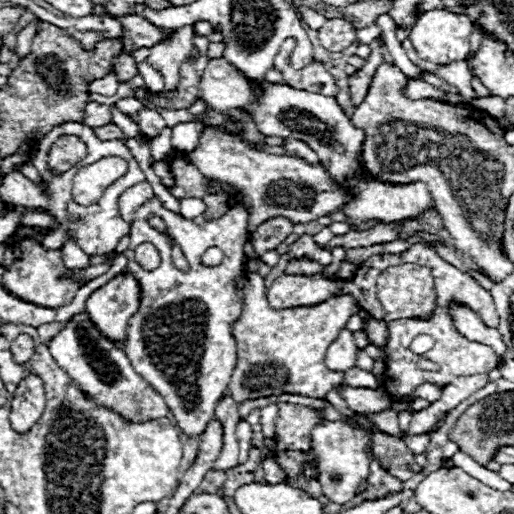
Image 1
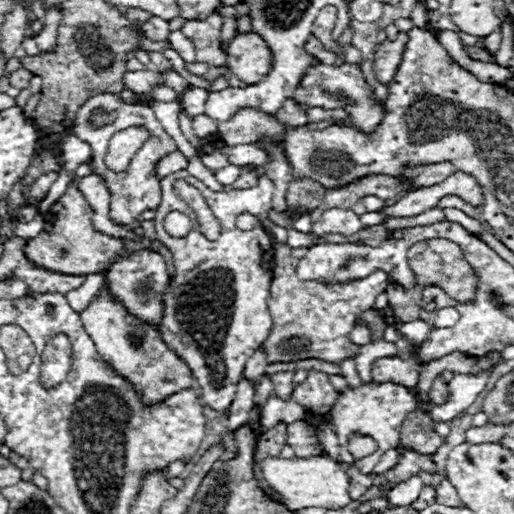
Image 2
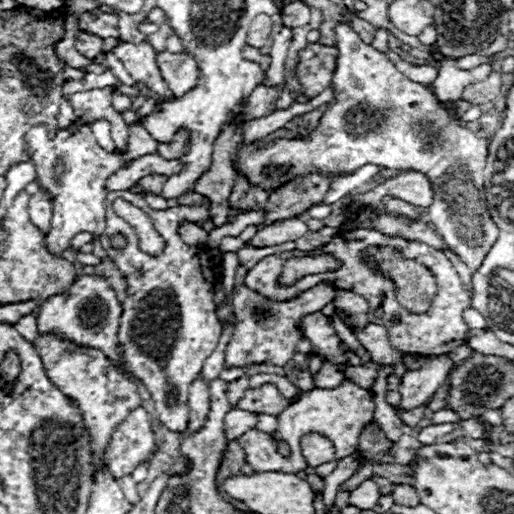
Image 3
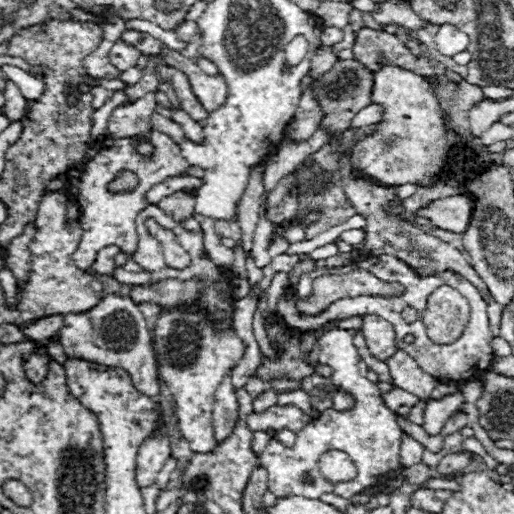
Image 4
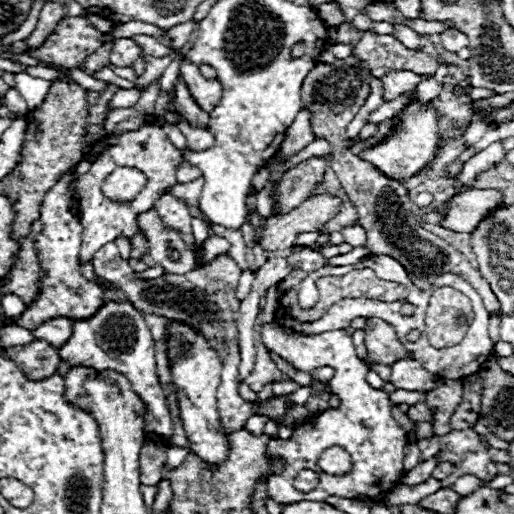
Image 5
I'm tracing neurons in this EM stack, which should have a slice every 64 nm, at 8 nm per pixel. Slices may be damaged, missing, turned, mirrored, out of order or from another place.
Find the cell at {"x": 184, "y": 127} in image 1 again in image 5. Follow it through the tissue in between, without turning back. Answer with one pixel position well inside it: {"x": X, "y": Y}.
{"x": 248, "y": 39}

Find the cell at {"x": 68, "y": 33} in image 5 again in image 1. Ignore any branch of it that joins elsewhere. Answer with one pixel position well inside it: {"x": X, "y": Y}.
{"x": 50, "y": 88}

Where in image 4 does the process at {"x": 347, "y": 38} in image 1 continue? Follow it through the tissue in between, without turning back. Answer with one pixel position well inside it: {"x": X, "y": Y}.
{"x": 331, "y": 35}

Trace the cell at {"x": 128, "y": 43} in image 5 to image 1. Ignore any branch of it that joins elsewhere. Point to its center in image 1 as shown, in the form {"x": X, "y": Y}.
{"x": 124, "y": 66}

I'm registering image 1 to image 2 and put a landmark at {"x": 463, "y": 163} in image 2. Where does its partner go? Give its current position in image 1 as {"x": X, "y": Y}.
{"x": 433, "y": 190}

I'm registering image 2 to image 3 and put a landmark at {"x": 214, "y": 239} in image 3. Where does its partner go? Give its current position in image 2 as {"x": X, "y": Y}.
{"x": 271, "y": 227}

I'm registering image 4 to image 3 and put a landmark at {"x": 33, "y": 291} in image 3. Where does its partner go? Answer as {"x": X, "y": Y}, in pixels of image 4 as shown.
{"x": 59, "y": 303}

